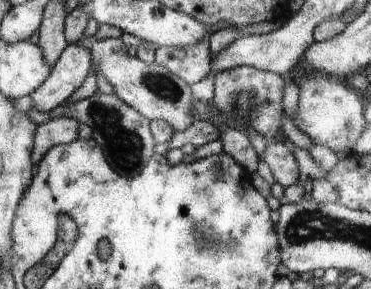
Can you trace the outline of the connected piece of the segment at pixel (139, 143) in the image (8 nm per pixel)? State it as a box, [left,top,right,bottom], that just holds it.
[55,91,156,178]

